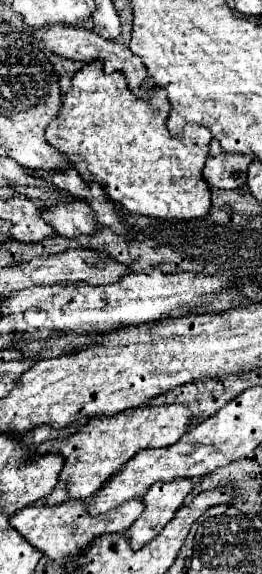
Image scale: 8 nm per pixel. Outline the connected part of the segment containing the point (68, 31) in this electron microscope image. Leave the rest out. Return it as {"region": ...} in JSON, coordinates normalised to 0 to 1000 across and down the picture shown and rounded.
{"region":[[[191,45],[168,52],[137,52],[122,59],[107,59],[107,66],[137,77],[160,77],[183,91],[267,101],[267,105],[298,105],[313,111],[336,111],[351,105],[382,105],[397,108],[397,125],[427,129],[427,125],[466,125],[496,146],[496,157],[511,157],[519,171],[557,171],[557,136],[565,136],[565,122],[550,115],[550,108],[534,108],[489,80],[458,77],[458,73],[412,73],[397,66],[382,66],[374,59],[359,59],[351,52],[328,49],[298,49],[298,45]]]}

